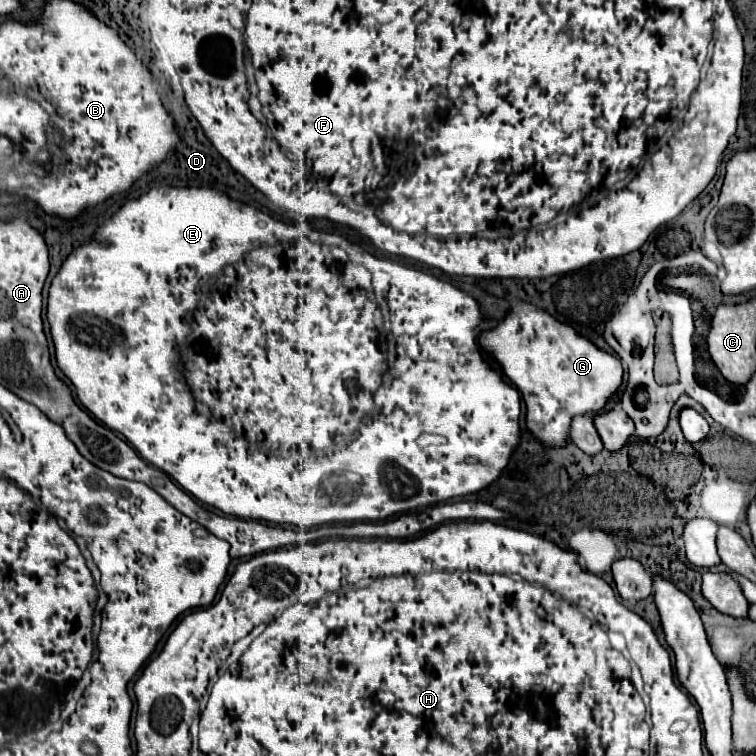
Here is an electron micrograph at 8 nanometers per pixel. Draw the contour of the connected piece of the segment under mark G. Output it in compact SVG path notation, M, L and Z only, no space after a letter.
M520 303L496 329L484 331L480 343L524 395L530 433L550 447L562 445L568 439L574 415L598 413L622 383L624 371L618 357L600 351L572 327L558 323L530 303Z

